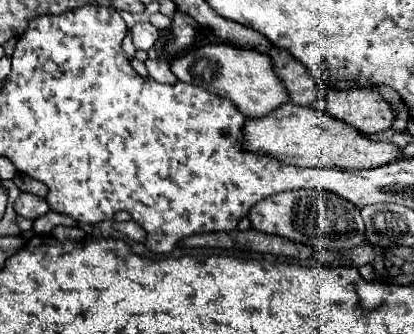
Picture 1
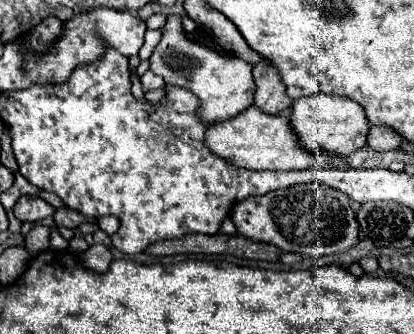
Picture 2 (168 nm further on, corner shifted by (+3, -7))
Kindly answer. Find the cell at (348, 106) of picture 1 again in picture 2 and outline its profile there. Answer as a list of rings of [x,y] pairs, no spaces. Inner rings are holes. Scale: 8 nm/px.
[[[315,94],[307,98],[299,98],[291,106],[291,114],[287,116],[289,124],[299,138],[299,144],[309,152],[327,152],[331,156],[349,156],[351,152],[365,146],[365,136],[369,132],[369,124],[363,108],[353,100],[343,96]]]

